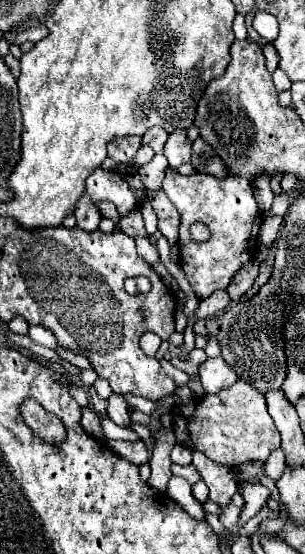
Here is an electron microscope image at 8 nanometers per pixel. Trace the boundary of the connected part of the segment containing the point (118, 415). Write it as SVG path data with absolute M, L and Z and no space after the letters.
M112 393L108 397L108 407L106 407L108 417L116 423L116 425L130 425L130 411L128 411L128 403L124 399L124 395Z

